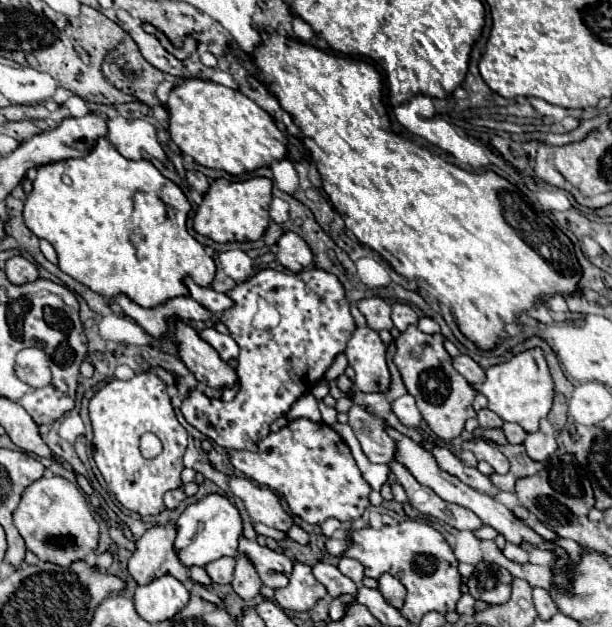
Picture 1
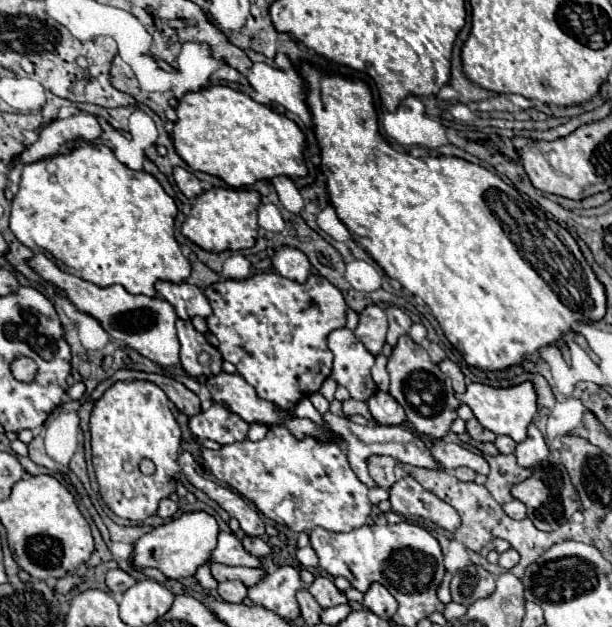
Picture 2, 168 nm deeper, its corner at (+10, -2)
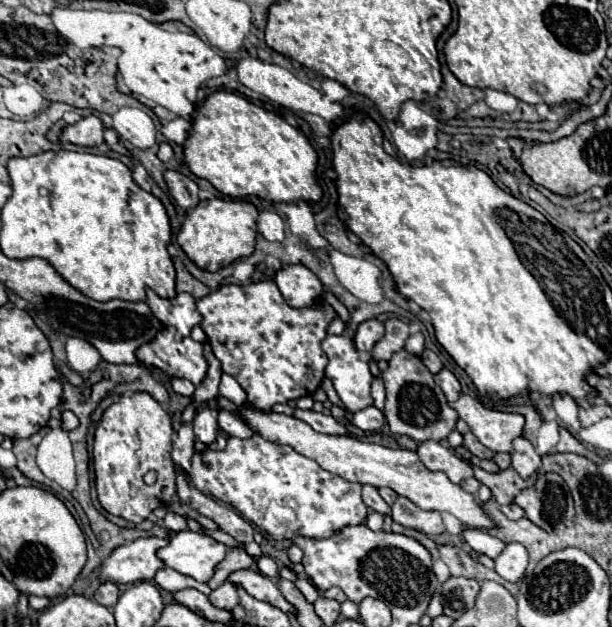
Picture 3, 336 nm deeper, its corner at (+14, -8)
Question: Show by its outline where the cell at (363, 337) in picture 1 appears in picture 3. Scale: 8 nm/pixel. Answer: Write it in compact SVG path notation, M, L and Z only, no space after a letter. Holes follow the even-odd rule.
M327 336L323 340L323 350L329 356L325 376L333 382L345 408L359 412L373 404L369 388L373 374L369 364L359 358L355 344L349 336Z

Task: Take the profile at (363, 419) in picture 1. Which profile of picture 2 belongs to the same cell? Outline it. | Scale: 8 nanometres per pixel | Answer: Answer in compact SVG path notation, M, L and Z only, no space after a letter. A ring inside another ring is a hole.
M373 456L369 458L369 474L381 488L391 488L397 480L397 460L389 456Z

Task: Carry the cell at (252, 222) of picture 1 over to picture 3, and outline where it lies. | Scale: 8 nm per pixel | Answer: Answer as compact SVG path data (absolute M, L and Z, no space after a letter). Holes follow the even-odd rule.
M233 198L203 200L195 208L187 210L187 220L177 234L177 242L199 268L215 272L239 258L253 254L257 236L255 226L257 216L259 216L257 208L247 200L233 200Z

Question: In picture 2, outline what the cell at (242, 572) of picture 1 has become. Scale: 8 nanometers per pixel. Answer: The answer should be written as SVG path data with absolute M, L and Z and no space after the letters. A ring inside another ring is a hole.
M233 580L233 582L221 582L219 588L217 588L217 592L219 592L219 596L225 602L237 602L237 604L243 602L245 596L247 596L247 588L241 582L237 582L237 580Z

